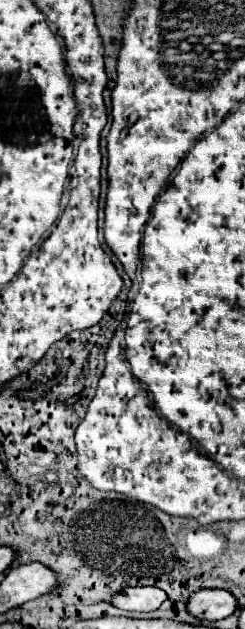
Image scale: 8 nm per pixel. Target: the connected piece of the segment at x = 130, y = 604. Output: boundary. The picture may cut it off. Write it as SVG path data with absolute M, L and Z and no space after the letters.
M128 587L110 599L114 607L124 611L156 611L164 601L164 591L156 587Z

